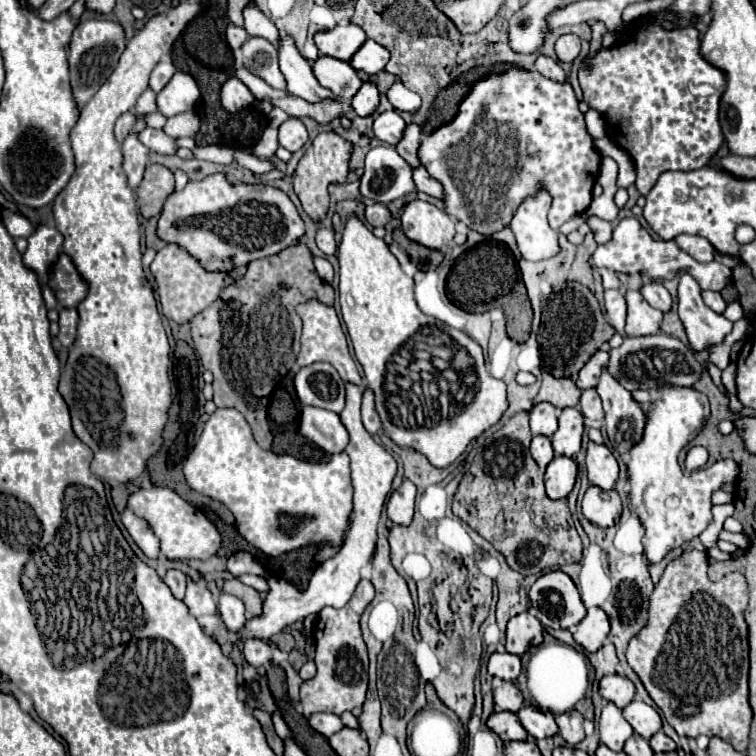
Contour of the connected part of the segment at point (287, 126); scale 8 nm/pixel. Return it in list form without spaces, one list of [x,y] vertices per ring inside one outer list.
[[[292,117],[280,125],[278,139],[280,139],[280,147],[296,153],[308,141],[308,131],[300,119]]]

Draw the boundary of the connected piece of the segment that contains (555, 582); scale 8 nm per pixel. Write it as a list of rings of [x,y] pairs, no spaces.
[[[550,571],[530,587],[530,613],[542,621],[544,627],[570,629],[586,617],[586,607],[574,581],[562,571]]]

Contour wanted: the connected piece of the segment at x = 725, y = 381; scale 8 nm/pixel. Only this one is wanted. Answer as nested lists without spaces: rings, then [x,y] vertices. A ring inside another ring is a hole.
[[[730,363],[722,373],[722,385],[726,387],[728,397],[736,395],[736,363]]]

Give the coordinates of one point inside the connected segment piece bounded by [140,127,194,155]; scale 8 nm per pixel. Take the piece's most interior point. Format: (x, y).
(156, 140)

